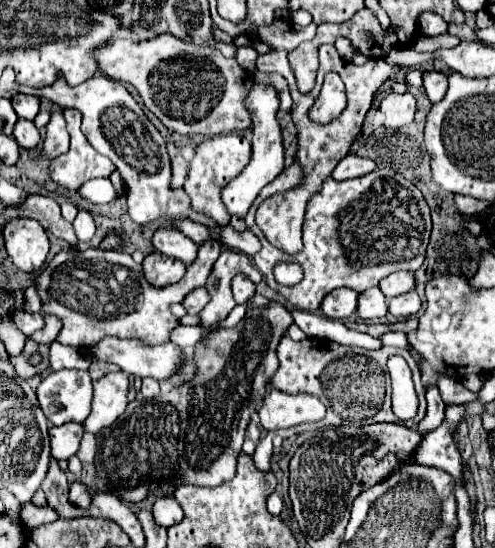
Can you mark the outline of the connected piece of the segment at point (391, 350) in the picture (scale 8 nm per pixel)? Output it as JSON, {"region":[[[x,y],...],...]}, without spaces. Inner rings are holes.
{"region":[[[284,336],[278,344],[278,360],[280,368],[276,374],[270,378],[270,384],[276,390],[288,392],[288,394],[298,394],[298,392],[310,392],[316,394],[328,408],[326,418],[314,424],[300,424],[276,434],[282,434],[284,438],[290,438],[292,434],[300,434],[306,430],[320,430],[320,428],[332,428],[332,426],[366,426],[366,424],[376,424],[380,420],[396,422],[402,426],[412,428],[412,420],[402,422],[394,418],[390,410],[390,376],[386,368],[386,360],[390,356],[404,356],[412,370],[416,394],[420,400],[420,408],[416,414],[416,420],[424,418],[424,386],[420,380],[420,368],[418,364],[410,358],[410,354],[402,348],[394,346],[384,346],[380,350],[364,350],[356,346],[340,346],[336,342],[320,340],[320,338],[306,338],[302,342],[294,342],[290,336]],[[322,376],[322,382],[320,382]],[[382,382],[384,382],[384,402],[382,402]]]}

